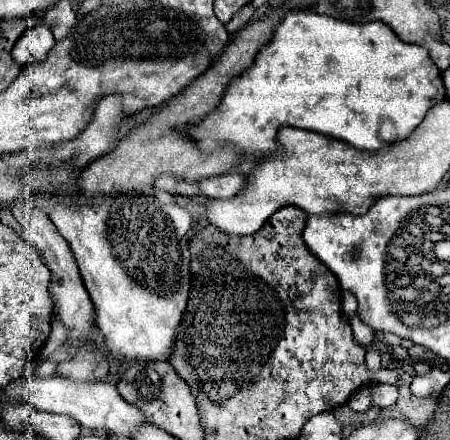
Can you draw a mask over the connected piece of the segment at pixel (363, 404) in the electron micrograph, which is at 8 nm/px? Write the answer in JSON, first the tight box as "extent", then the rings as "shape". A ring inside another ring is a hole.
{"extent":[347,383,374,412],"shape":[[[374,383],[363,385],[348,400],[347,405],[356,412],[365,412],[372,406],[371,389]]]}

